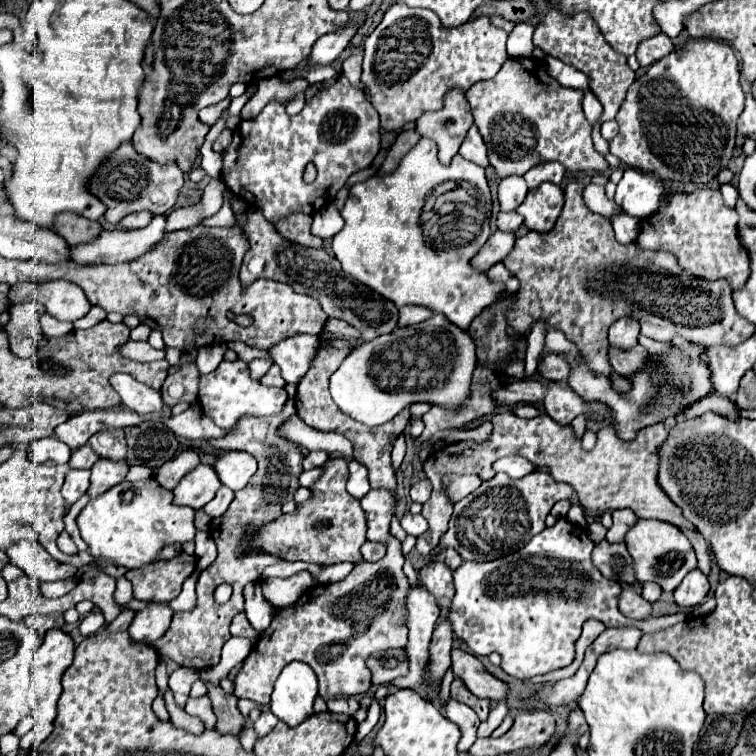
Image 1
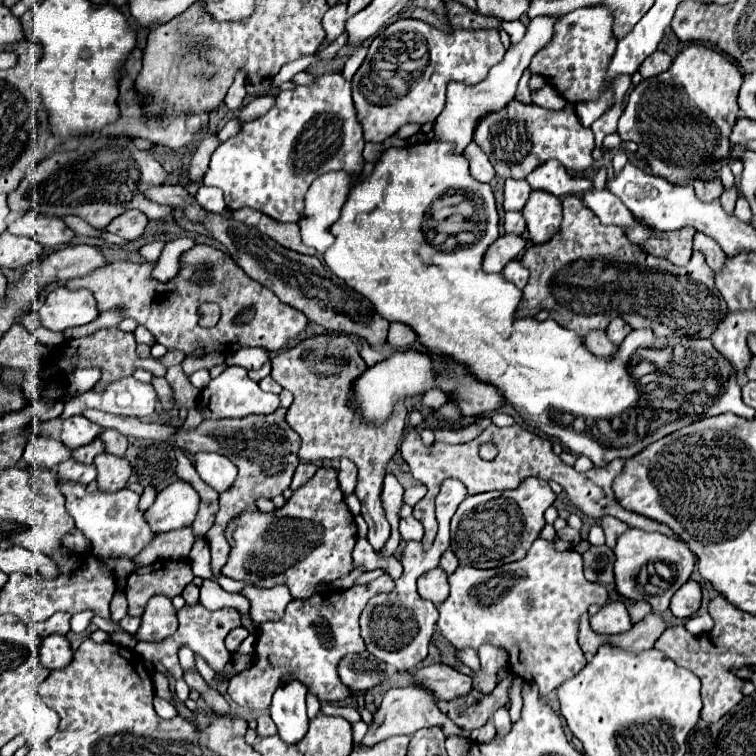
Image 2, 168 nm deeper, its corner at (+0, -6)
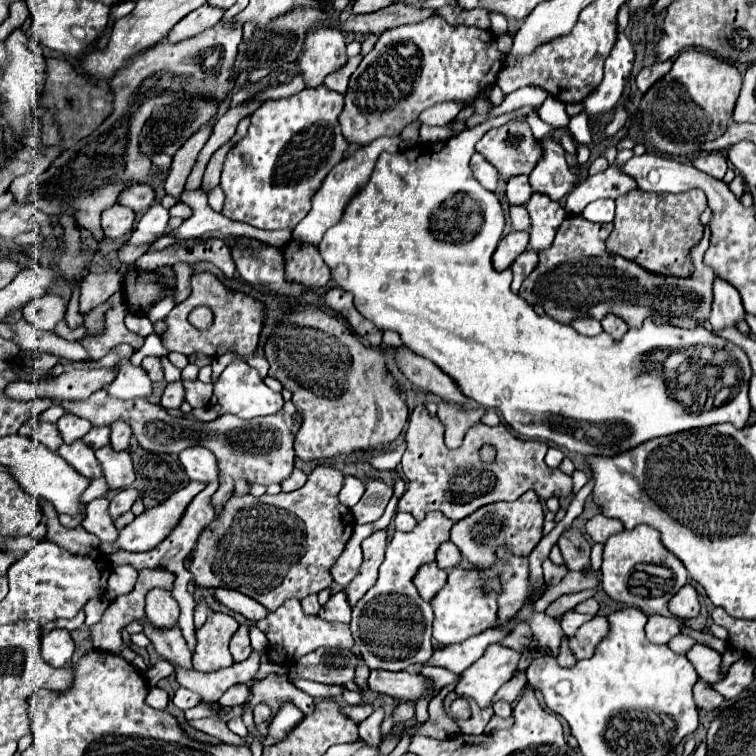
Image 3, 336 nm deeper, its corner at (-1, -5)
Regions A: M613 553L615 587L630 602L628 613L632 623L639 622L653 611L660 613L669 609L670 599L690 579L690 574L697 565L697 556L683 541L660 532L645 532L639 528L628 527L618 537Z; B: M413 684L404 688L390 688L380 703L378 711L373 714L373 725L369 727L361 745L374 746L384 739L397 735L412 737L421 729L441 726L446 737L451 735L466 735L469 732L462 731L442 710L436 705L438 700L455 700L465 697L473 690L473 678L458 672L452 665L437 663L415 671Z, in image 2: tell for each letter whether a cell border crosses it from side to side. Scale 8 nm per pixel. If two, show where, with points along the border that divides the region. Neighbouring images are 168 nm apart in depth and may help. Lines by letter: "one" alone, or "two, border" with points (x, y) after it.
A: two, border (630, 603), (635, 600), (645, 600), (653, 610)
B: two, border (413, 684), (418, 683), (427, 688), (439, 699)

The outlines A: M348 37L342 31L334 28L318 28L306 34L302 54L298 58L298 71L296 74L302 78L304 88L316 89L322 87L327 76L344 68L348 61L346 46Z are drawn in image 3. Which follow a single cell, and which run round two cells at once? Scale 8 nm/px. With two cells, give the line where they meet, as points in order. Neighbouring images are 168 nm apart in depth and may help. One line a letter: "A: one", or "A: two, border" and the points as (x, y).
A: one

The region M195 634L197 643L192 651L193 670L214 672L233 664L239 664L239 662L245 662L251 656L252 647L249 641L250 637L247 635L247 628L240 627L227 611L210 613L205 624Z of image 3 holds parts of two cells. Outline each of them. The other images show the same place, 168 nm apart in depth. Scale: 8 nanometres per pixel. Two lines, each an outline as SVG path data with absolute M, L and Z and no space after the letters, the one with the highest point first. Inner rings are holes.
M212 612L205 624L197 630L197 643L192 651L193 670L214 672L234 664L229 645L233 634L240 628L228 612Z
M240 627L231 638L229 649L233 657L234 664L245 662L251 656L252 647L250 645L249 636L247 635L247 628Z

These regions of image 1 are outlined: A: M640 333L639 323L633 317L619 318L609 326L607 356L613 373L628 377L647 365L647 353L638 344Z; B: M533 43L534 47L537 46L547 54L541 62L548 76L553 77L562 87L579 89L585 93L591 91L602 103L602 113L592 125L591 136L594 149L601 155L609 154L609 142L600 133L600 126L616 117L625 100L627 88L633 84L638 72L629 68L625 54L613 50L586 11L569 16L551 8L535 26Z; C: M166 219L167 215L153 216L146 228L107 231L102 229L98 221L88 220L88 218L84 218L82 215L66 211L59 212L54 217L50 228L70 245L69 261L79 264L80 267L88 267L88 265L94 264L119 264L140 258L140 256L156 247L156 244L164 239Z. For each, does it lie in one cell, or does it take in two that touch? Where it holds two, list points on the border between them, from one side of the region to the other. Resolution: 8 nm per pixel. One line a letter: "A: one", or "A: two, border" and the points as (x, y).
A: two, border (608, 344), (615, 344), (620, 347), (630, 347), (633, 344), (637, 344)
B: two, border (547, 55), (557, 57), (581, 71), (589, 80), (589, 90)
C: two, border (103, 231), (93, 239), (70, 246)

